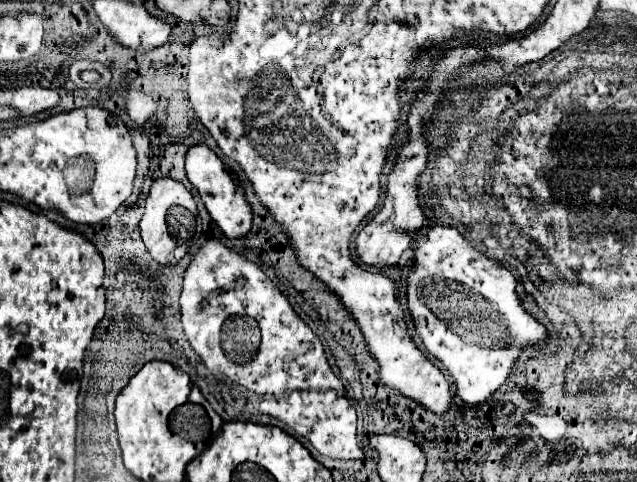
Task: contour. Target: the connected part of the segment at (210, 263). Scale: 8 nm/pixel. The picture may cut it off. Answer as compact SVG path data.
M209 238L183 278L181 292L181 322L191 348L201 356L203 364L215 378L231 378L251 394L253 406L281 422L285 422L295 434L307 438L315 450L329 458L363 458L363 450L357 444L357 414L351 406L343 382L333 374L321 340L291 308L281 290L265 276L265 272L245 256L227 248L221 240Z

